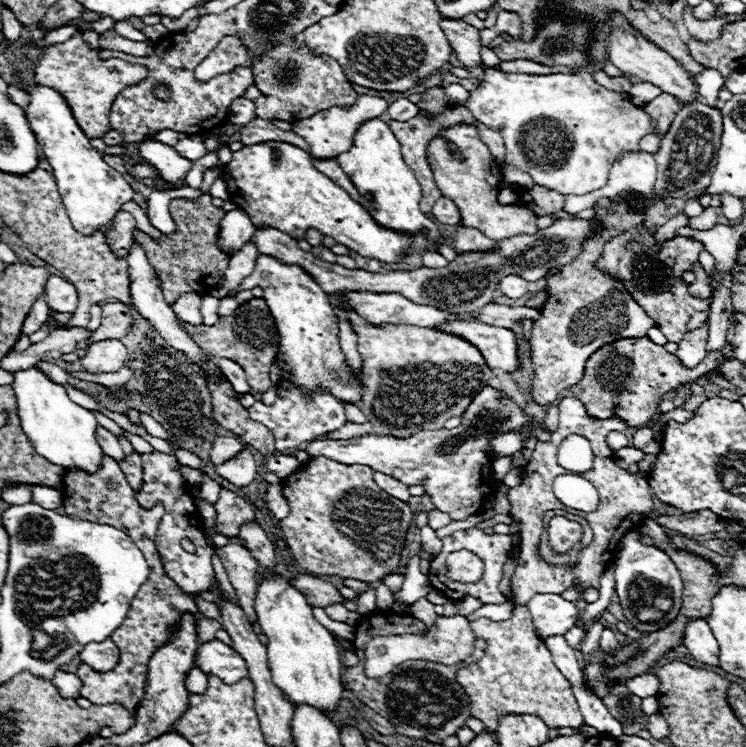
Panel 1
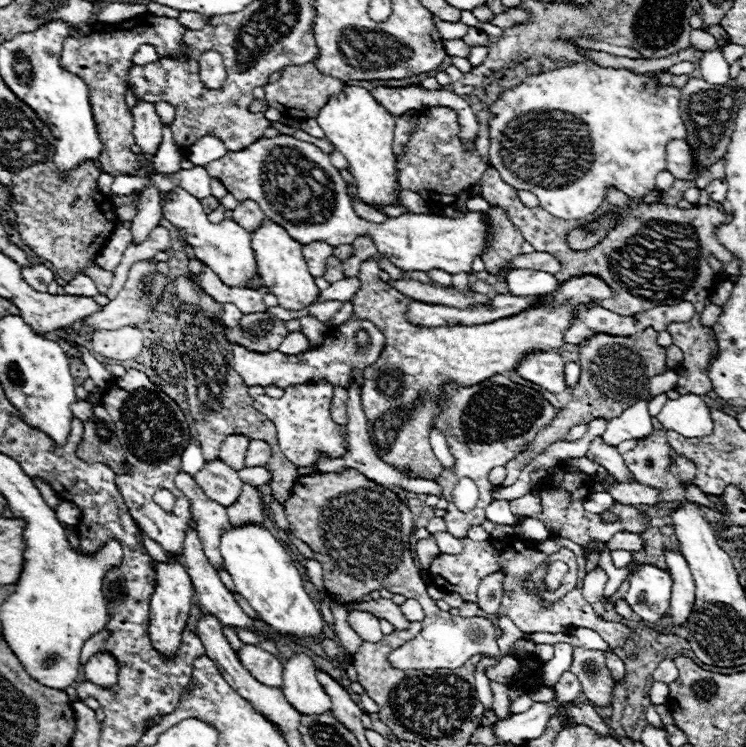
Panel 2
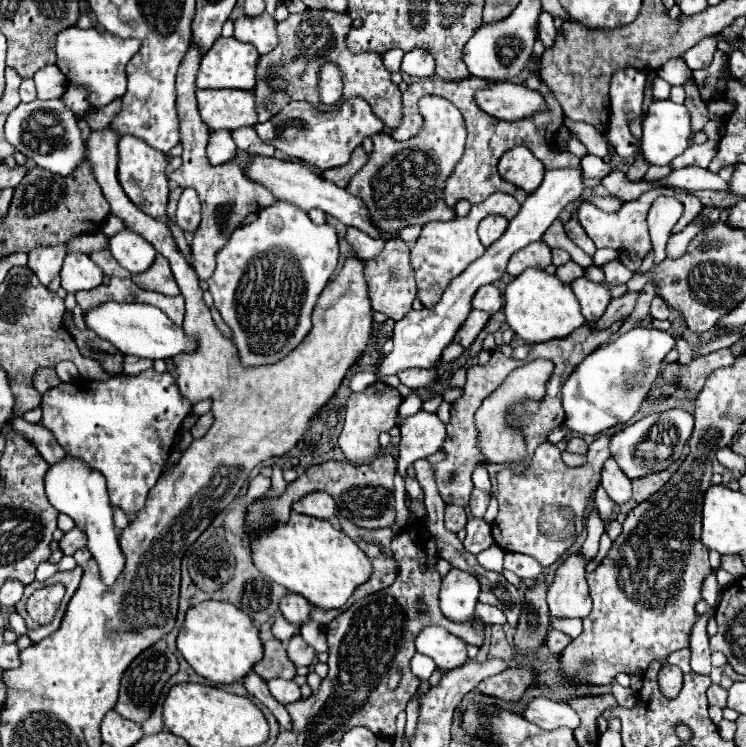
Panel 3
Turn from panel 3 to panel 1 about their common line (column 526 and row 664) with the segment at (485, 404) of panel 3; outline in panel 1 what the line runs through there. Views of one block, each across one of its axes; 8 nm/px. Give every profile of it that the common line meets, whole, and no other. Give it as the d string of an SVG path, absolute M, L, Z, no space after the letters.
M438 616L436 626L428 628L426 636L414 636L414 634L404 634L404 636L376 636L372 638L366 648L364 648L364 674L370 678L380 678L384 674L390 674L394 666L406 662L406 660L432 660L432 662L442 662L442 664L456 664L462 662L472 654L472 644L474 644L474 634L470 630L470 622L464 616Z

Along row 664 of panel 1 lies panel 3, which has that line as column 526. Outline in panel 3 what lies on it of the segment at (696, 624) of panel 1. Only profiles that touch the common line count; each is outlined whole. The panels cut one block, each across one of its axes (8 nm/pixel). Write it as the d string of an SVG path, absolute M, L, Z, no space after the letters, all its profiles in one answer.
M536 698L528 704L524 718L544 730L556 730L560 726L566 726L570 730L580 726L578 714L568 706L560 702L552 702L548 698Z

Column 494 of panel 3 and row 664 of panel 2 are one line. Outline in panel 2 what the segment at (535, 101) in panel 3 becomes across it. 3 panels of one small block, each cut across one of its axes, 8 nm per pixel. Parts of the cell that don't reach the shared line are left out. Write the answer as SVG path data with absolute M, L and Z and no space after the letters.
M108 652L94 654L84 664L84 678L98 684L98 686L102 686L102 688L114 686L116 680L118 680L118 662L116 662L116 658Z

